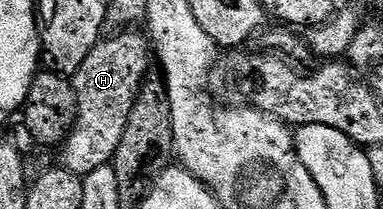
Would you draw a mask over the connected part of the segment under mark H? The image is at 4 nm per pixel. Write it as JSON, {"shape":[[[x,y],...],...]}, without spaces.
{"shape":[[[123,30],[111,35],[115,36],[100,39],[95,48],[89,50],[89,58],[81,62],[81,70],[73,77],[79,115],[75,117],[75,127],[61,145],[61,164],[80,178],[114,161],[139,87],[148,79],[147,67],[153,64],[152,49],[142,31]]]}

